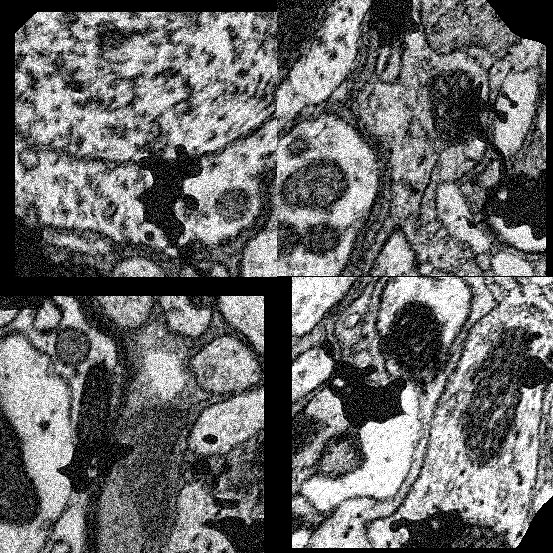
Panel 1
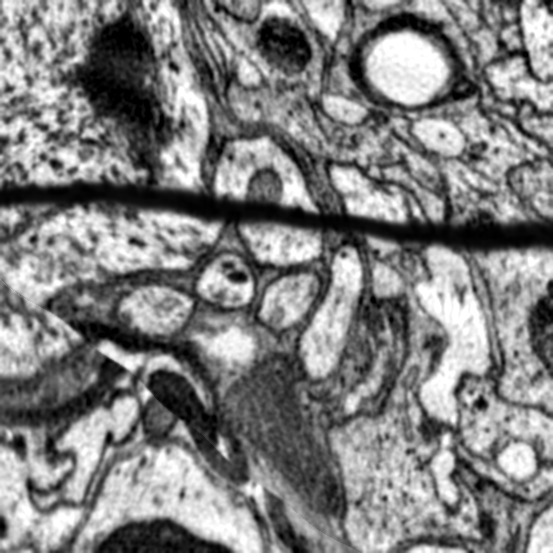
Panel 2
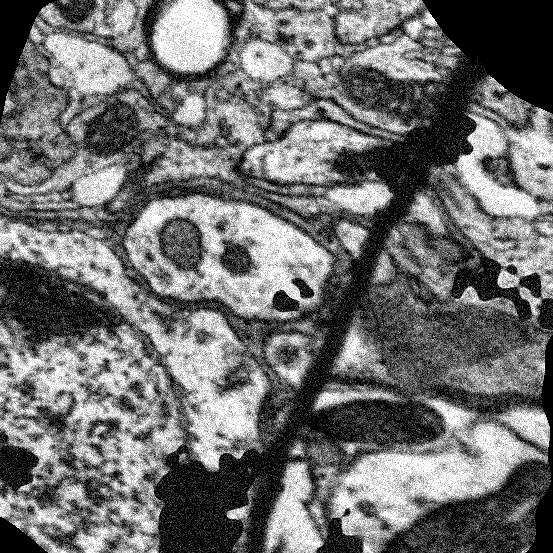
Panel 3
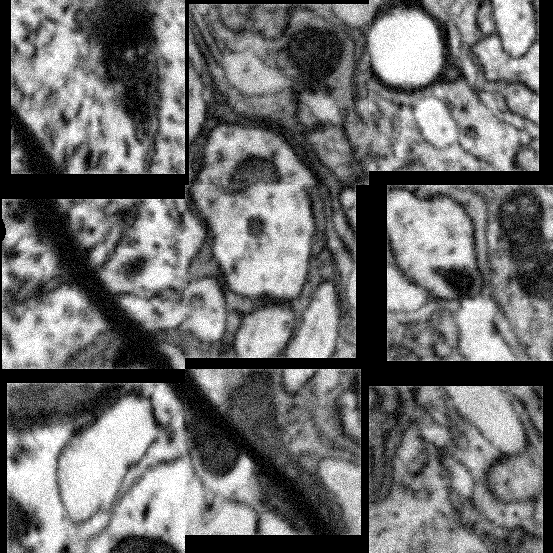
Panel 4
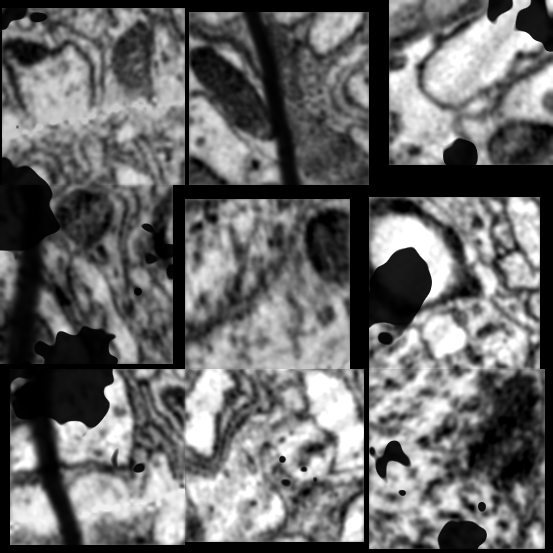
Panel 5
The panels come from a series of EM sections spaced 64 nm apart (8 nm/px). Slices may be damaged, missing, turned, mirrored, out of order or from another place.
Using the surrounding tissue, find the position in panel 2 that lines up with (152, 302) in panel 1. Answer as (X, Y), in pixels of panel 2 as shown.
(189, 303)

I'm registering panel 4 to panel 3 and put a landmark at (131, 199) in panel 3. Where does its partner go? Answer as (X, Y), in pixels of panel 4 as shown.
(261, 116)

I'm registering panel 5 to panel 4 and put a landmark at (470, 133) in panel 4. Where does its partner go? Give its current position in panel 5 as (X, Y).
(477, 339)

